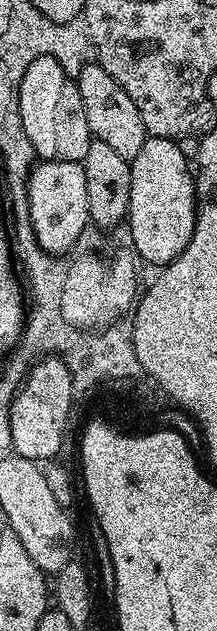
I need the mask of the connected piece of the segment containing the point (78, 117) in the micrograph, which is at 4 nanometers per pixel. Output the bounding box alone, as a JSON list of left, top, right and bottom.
[18,54,92,162]

